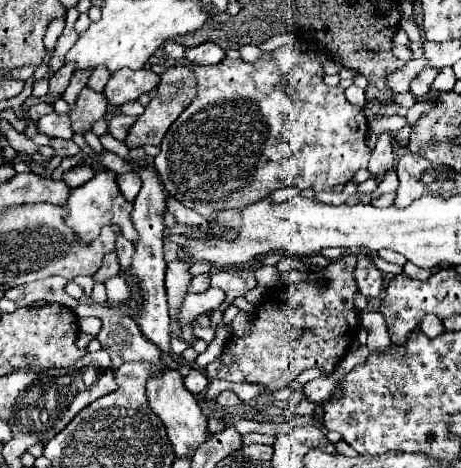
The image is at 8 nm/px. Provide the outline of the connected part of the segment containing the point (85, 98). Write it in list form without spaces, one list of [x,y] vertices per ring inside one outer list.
[[[83,88],[77,96],[75,106],[71,108],[69,116],[73,120],[73,132],[87,132],[91,124],[105,116],[107,98],[103,92],[95,92],[91,88]]]

